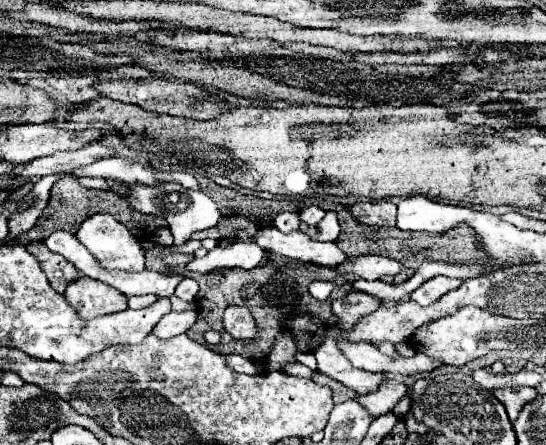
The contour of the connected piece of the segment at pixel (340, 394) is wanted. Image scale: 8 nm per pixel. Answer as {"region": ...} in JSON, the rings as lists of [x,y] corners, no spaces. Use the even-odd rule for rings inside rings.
{"region":[[[315,372],[315,376],[312,376],[312,379],[315,380],[315,382],[321,382],[321,384],[325,384],[325,386],[329,386],[329,388],[333,390],[333,402],[335,405],[339,404],[339,402],[345,402],[347,398],[355,398],[355,396],[357,396],[351,388],[343,386],[341,382],[337,382],[337,380],[321,374],[321,372]]]}

